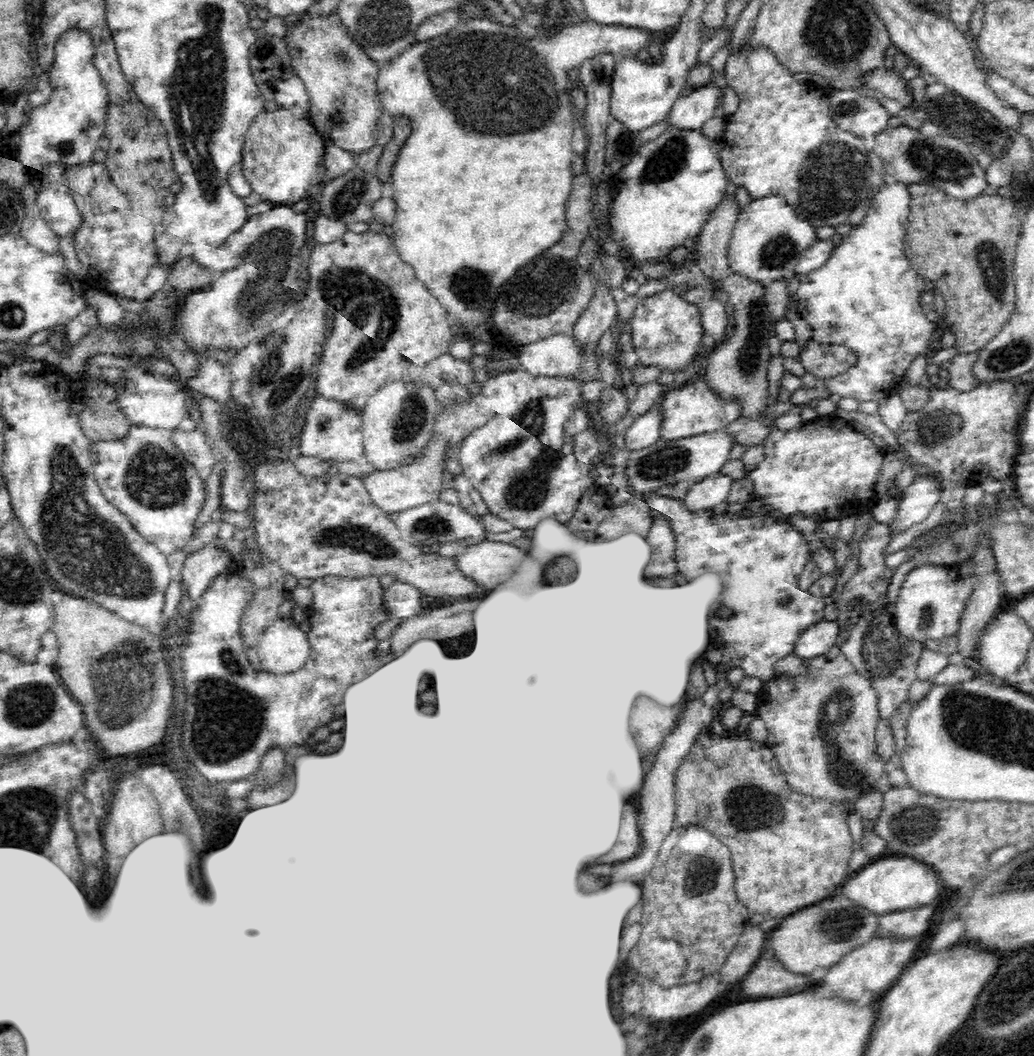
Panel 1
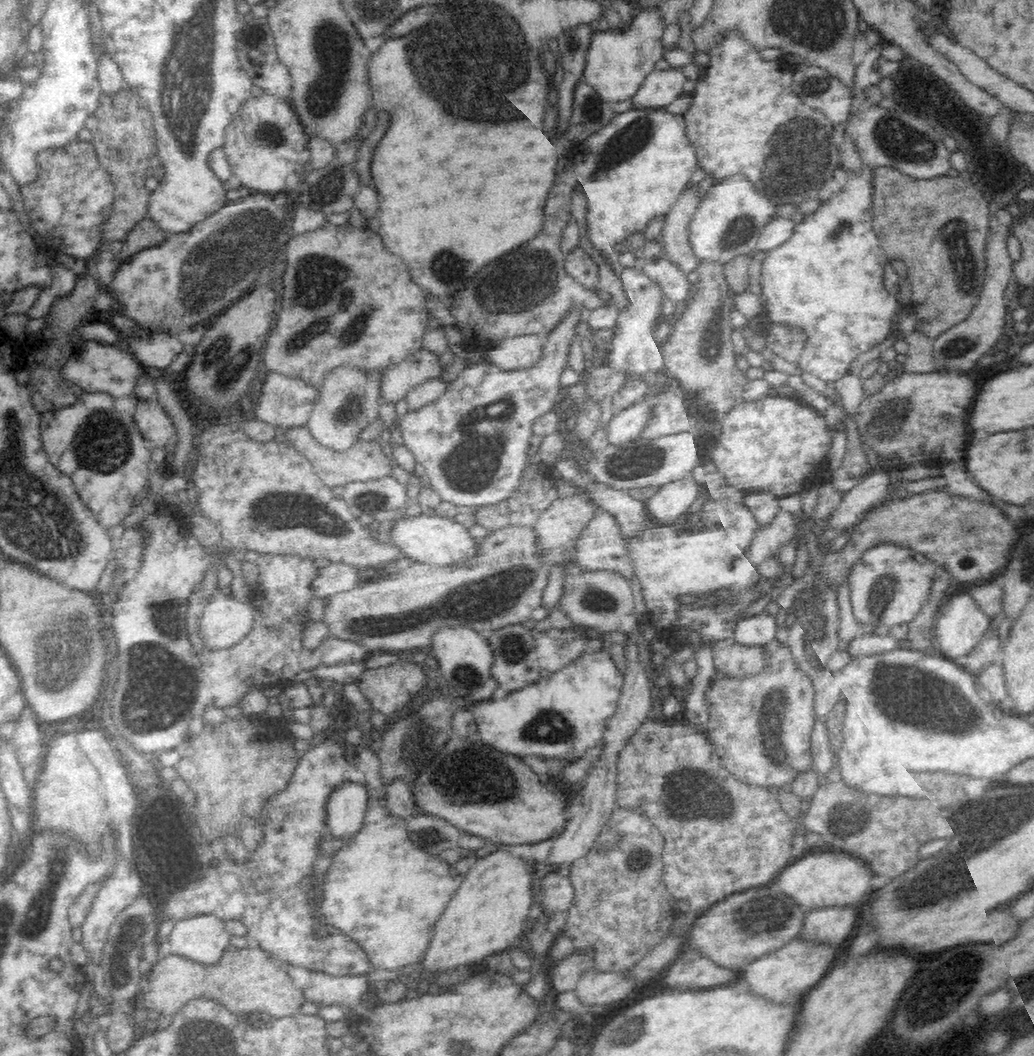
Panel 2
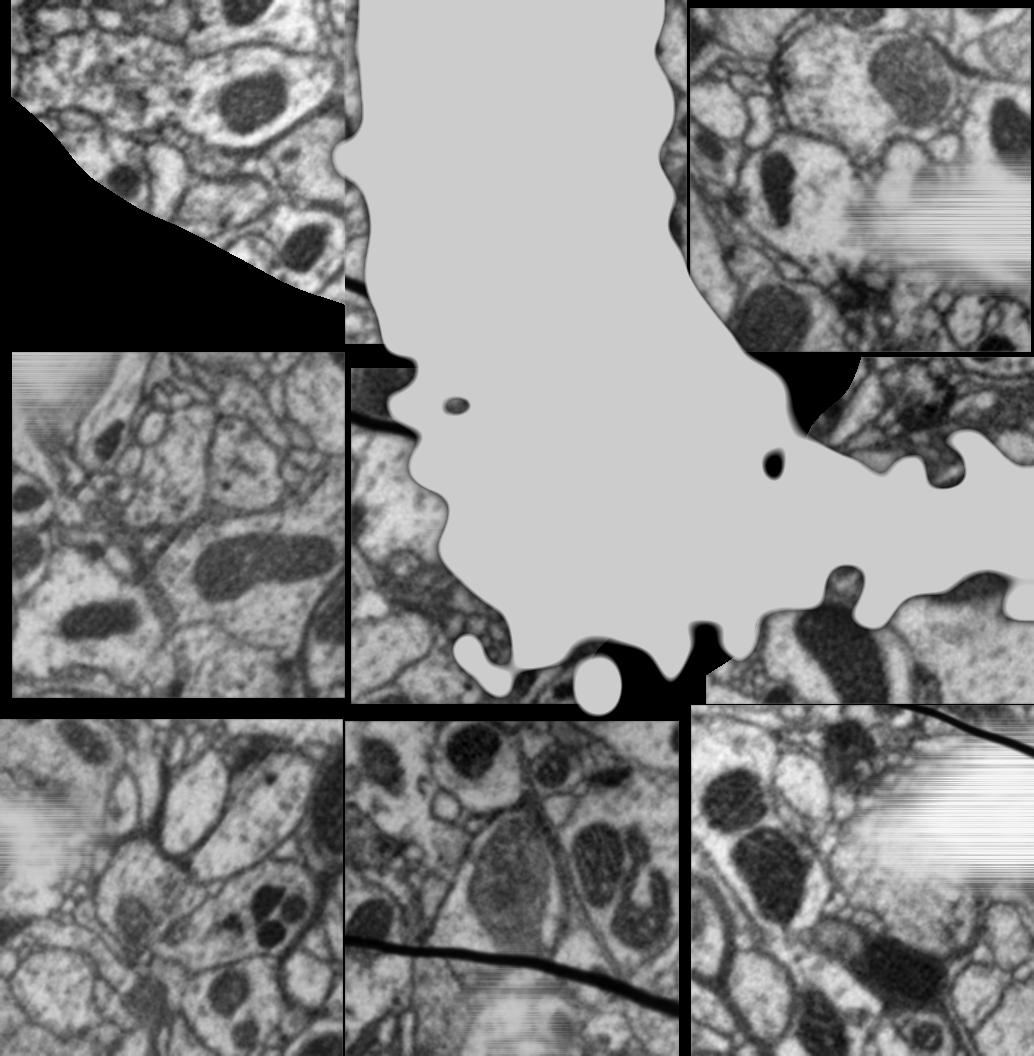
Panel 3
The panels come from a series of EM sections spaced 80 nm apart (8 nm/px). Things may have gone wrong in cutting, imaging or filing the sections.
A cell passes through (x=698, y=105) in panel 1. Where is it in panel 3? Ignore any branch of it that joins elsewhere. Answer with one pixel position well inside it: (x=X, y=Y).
(x=760, y=108)

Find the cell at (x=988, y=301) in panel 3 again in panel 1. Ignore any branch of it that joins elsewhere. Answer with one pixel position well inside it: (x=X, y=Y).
(x=645, y=431)

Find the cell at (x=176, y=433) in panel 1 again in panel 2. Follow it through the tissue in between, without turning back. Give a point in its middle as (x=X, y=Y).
(x=154, y=422)

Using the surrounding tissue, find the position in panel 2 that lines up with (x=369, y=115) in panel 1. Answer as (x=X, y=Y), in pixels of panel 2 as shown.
(x=357, y=101)

